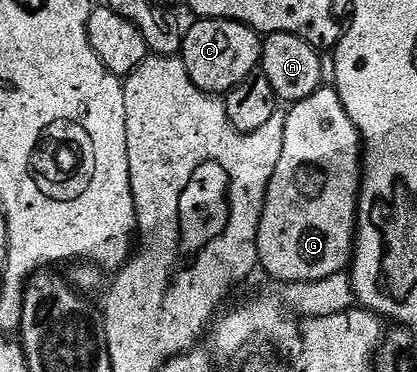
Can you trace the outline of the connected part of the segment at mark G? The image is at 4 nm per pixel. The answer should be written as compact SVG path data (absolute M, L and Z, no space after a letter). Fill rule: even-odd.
M321 87L316 89L314 91L314 95L310 95L306 99L295 102L295 104L293 104L291 108L287 110L287 114L288 118L286 119L286 135L282 139L282 159L278 159L278 167L274 171L274 175L268 184L268 194L264 200L264 210L260 216L260 226L258 227L258 235L256 236L256 250L260 256L258 265L261 270L265 269L265 271L268 272L274 280L284 281L283 283L291 283L293 281L317 281L318 279L326 279L326 275L338 275L339 273L345 272L345 270L347 270L350 265L352 247L356 240L356 199L360 192L360 174L362 172L362 142L359 133L357 133L356 128L354 127L354 123L350 119L350 115L346 113L346 107L342 107L342 99L336 93L335 88L328 87L327 89L327 87Z

